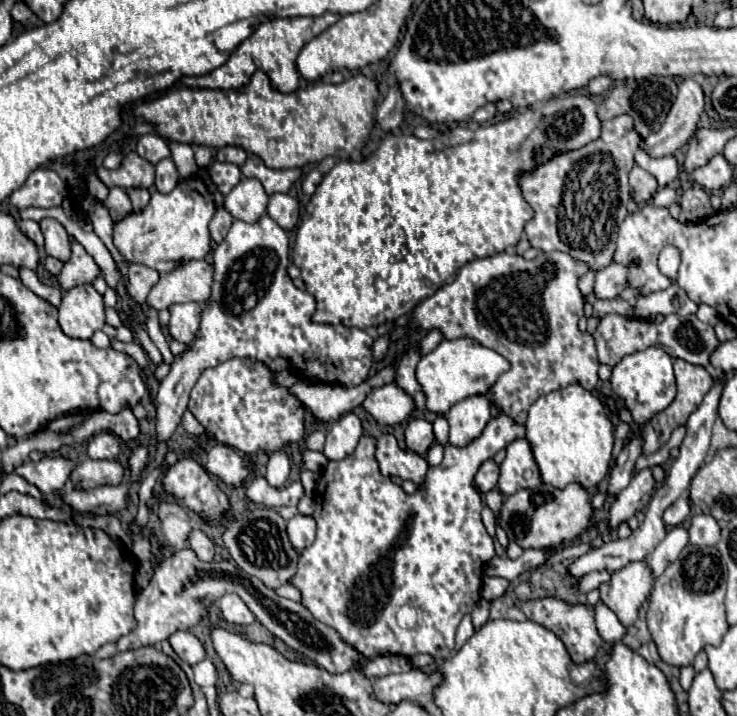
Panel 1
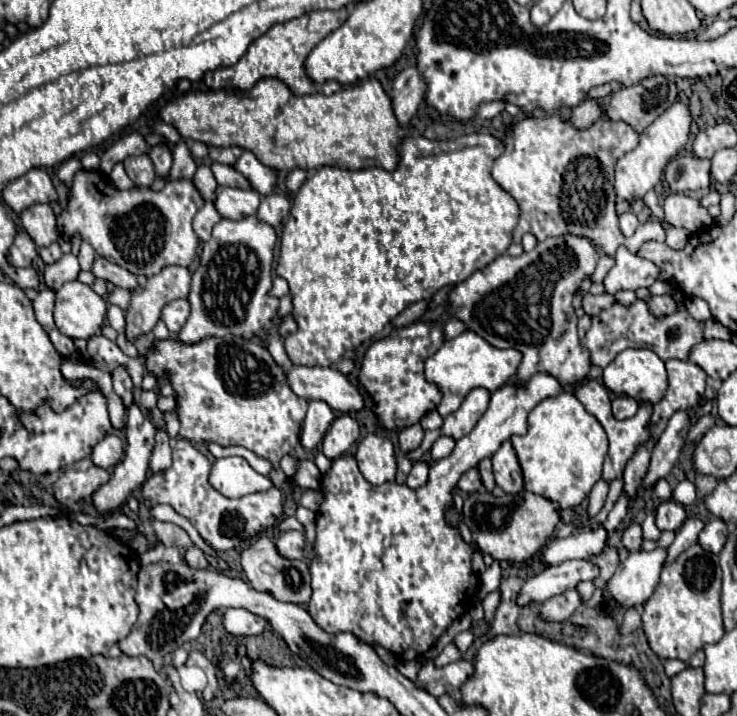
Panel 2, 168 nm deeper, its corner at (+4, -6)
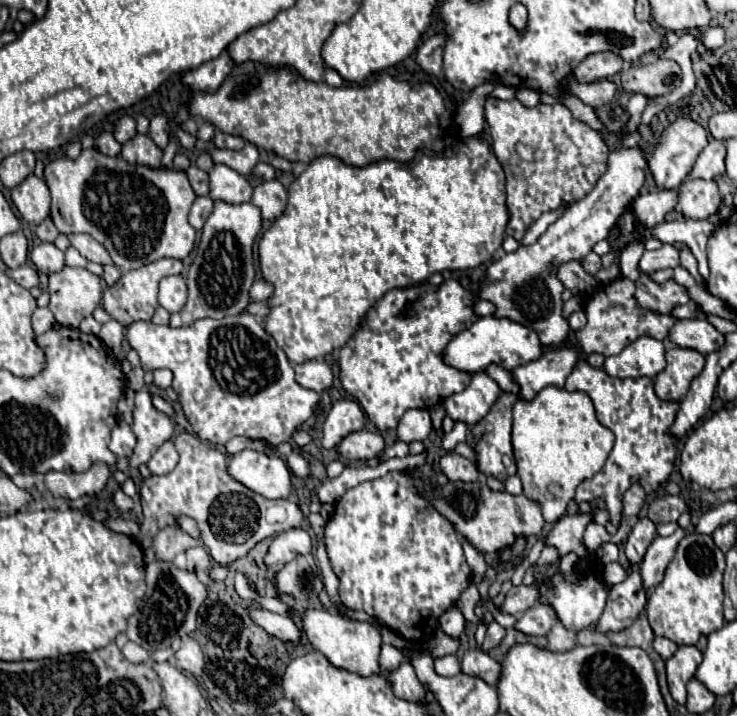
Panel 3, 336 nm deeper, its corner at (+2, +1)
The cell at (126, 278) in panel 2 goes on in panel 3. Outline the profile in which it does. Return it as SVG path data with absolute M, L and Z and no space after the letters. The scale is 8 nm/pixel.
M69 235L69 241L87 261L93 261L93 263L99 263L99 265L113 265L113 259L107 253L107 249L99 241L95 241L93 237L89 237L89 235Z

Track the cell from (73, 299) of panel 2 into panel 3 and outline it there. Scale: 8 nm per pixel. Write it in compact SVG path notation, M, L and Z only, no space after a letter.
M65 267L49 275L49 295L49 309L55 321L63 327L77 329L79 323L101 305L101 279L87 269Z

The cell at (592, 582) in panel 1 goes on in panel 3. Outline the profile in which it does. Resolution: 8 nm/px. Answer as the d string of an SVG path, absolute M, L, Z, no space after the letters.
M537 603L525 613L521 613L519 621L515 623L515 629L523 631L525 635L545 635L551 631L551 627L557 623L557 615L551 605Z

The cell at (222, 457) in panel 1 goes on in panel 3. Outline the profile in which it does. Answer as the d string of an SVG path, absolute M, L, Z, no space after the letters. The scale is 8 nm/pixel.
M243 449L229 457L227 473L267 499L281 499L291 491L291 471L279 455Z

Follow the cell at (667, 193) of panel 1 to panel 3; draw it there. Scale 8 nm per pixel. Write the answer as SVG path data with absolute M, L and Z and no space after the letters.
M689 179L677 187L675 211L687 219L709 219L721 205L715 181Z

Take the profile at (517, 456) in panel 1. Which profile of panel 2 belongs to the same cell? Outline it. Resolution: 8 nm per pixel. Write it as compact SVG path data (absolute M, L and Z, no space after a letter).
M505 440L503 446L491 456L491 462L493 462L493 476L499 488L503 488L507 494L517 494L523 490L521 466L509 440Z

